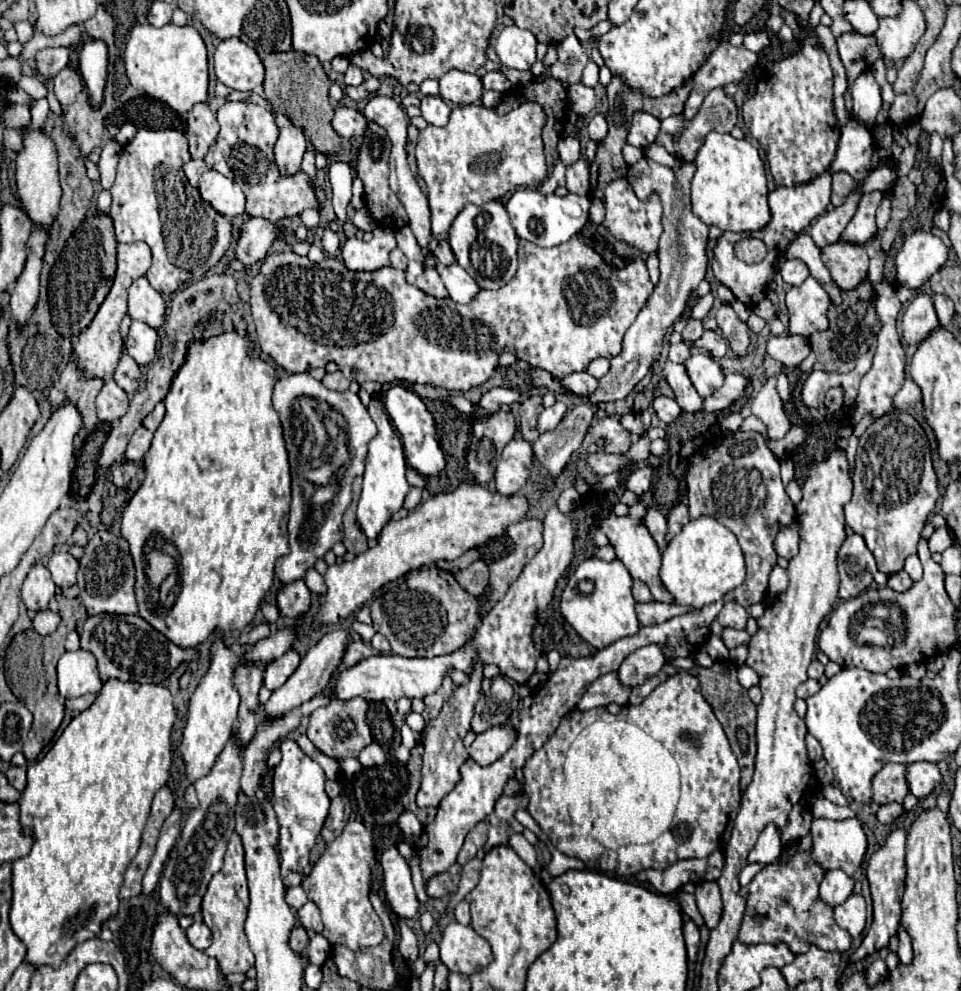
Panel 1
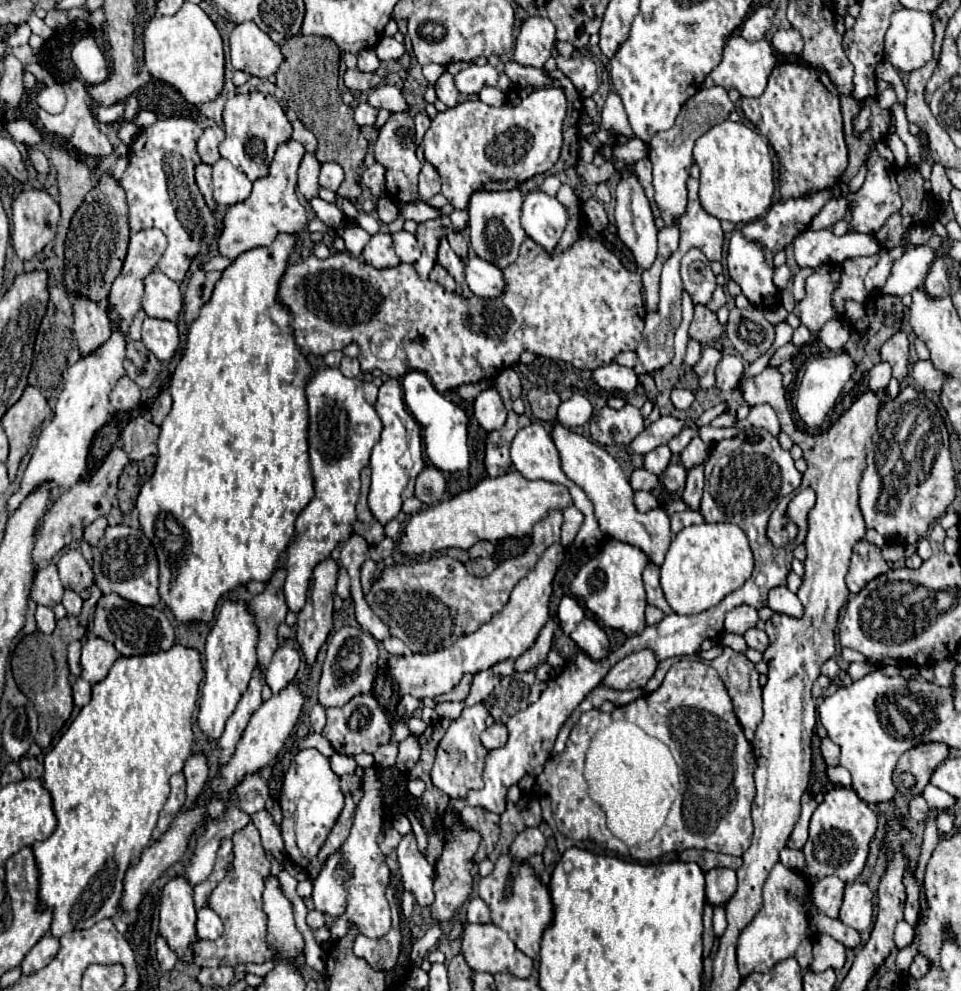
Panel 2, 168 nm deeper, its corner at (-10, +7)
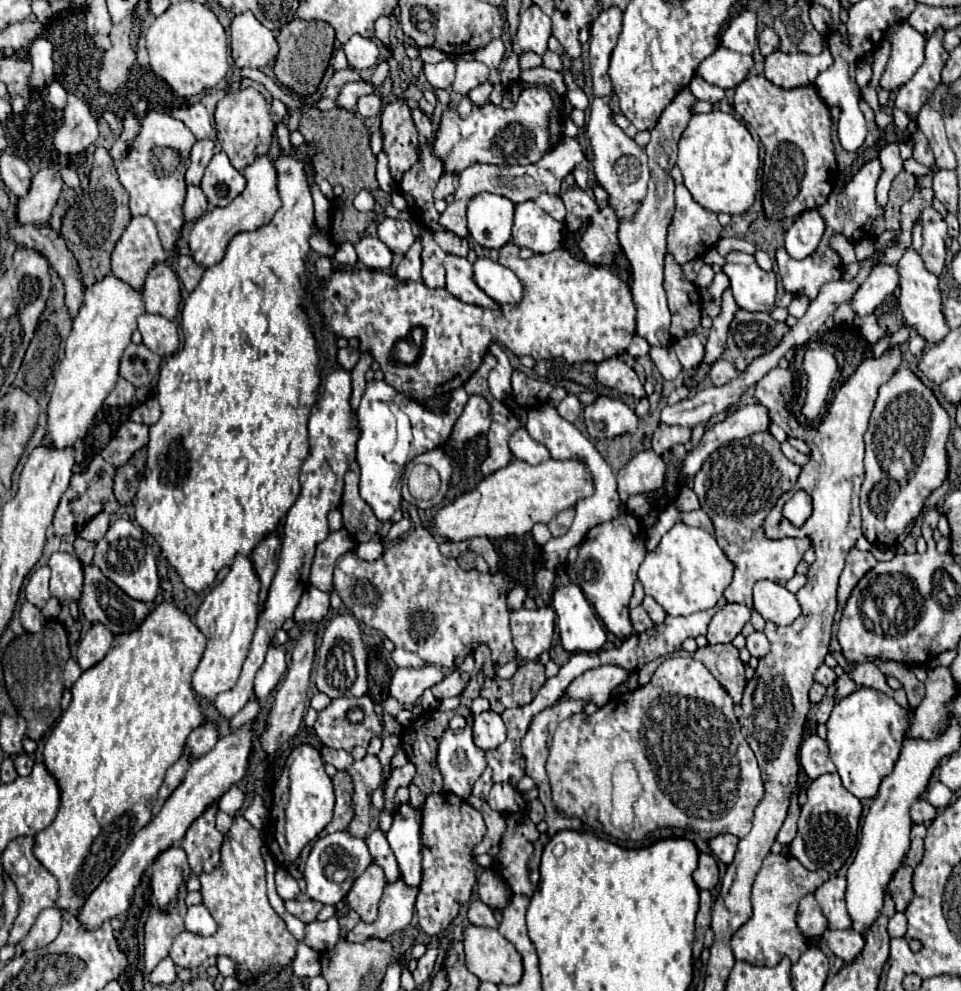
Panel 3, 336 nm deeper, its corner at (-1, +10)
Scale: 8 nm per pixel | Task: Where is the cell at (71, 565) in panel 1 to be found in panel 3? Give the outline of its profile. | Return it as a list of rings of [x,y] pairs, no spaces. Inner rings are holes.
[[[56,552],[56,554],[52,554],[48,566],[52,570],[50,592],[58,598],[58,602],[60,604],[70,604],[70,602],[78,600],[80,592],[82,592],[82,564],[80,564],[80,560],[76,556],[70,556],[70,554],[64,554],[64,552]]]

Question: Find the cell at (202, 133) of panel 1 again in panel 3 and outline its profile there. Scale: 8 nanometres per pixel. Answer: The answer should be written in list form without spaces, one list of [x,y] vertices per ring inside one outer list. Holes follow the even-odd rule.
[[[198,140],[194,144],[192,154],[190,154],[190,166],[186,172],[186,184],[196,184],[196,186],[200,184],[204,168],[208,166],[212,154],[214,154],[214,142],[212,140]]]

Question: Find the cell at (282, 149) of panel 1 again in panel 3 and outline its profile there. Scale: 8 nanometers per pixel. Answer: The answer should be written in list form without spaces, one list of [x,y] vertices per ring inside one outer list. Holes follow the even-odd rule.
[[[270,156],[256,158],[254,164],[244,168],[244,176],[248,184],[244,192],[232,200],[232,204],[228,204],[226,208],[214,208],[212,212],[206,212],[202,218],[194,222],[194,228],[190,232],[190,252],[194,262],[204,270],[222,260],[226,246],[234,234],[238,234],[240,230],[260,228],[280,208],[280,196],[276,188],[276,170],[272,166]]]

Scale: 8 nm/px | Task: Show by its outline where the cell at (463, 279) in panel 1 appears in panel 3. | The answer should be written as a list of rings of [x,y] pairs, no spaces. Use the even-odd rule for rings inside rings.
[[[478,258],[474,262],[474,280],[498,304],[518,304],[524,298],[520,278],[490,258]]]

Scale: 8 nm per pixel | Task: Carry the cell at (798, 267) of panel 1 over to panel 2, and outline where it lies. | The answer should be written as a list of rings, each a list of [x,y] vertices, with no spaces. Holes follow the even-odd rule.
[[[831,229],[805,231],[795,237],[795,261],[799,267],[821,267],[827,263],[841,263],[851,257],[871,257],[881,247],[873,235],[847,231],[837,237]]]

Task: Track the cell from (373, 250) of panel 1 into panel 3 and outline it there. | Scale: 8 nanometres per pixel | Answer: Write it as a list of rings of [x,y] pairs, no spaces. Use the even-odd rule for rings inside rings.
[[[364,236],[356,244],[356,252],[358,252],[358,262],[370,270],[386,270],[392,262],[392,252],[376,236]]]

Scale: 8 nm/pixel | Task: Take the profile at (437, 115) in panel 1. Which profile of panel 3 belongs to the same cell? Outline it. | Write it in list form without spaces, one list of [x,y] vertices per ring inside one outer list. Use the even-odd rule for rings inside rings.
[[[446,58],[438,64],[426,64],[424,74],[434,88],[450,88],[456,76],[456,60]]]

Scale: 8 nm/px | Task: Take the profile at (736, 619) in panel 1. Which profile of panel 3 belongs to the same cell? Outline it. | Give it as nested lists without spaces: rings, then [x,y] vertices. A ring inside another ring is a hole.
[[[726,604],[722,610],[718,610],[708,626],[708,642],[710,644],[722,644],[732,642],[736,634],[744,628],[744,624],[750,620],[750,608],[744,604]]]

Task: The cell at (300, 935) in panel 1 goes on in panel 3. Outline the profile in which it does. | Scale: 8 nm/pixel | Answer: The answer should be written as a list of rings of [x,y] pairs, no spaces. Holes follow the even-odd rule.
[[[302,896],[302,898],[296,898],[296,900],[288,900],[286,902],[286,910],[292,912],[302,922],[308,924],[308,922],[314,922],[316,920],[318,912],[322,910],[322,904],[316,902],[316,900],[312,900],[312,898]]]

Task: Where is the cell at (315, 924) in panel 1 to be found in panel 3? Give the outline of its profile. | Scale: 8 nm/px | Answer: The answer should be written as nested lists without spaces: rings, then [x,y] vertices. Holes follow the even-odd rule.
[[[346,830],[328,834],[324,838],[318,838],[316,844],[312,846],[310,854],[308,854],[308,860],[306,860],[303,872],[303,879],[308,884],[306,894],[312,900],[318,900],[322,904],[336,904],[336,902],[340,902],[350,892],[354,880],[370,866],[370,860],[372,860],[372,856],[368,852],[368,846],[366,846],[364,838],[356,838],[356,836],[348,834]],[[338,870],[344,870],[344,880],[342,882],[340,882],[340,878],[336,882],[336,872]]]

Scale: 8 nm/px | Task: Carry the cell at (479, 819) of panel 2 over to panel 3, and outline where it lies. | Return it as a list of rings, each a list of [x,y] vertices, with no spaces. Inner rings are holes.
[[[470,800],[470,802],[484,814],[484,820],[486,820],[486,826],[488,826],[488,832],[486,832],[484,840],[474,850],[474,854],[482,854],[482,852],[488,852],[494,844],[500,842],[502,832],[506,830],[506,818],[502,818],[500,812],[488,808],[486,802],[474,802],[474,800]]]

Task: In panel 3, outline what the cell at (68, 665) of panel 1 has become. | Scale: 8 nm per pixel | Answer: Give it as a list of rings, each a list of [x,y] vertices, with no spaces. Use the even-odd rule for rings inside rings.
[[[92,624],[92,628],[80,638],[78,644],[78,666],[82,670],[92,668],[100,662],[112,644],[112,632],[104,624]]]

